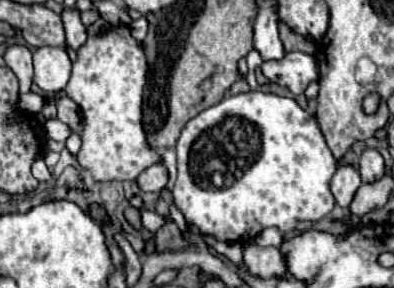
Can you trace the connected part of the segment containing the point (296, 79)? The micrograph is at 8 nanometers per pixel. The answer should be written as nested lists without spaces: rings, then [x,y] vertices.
[[[289,52],[281,60],[263,62],[261,70],[265,78],[289,88],[293,94],[303,94],[307,84],[319,76],[315,58],[303,52]]]

